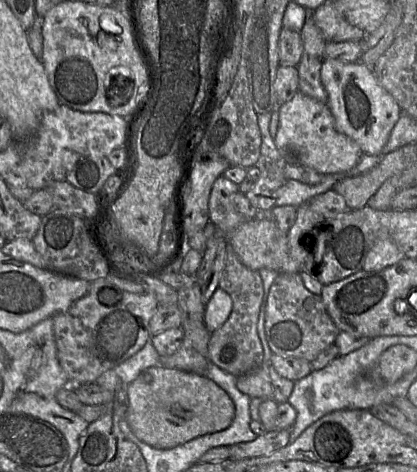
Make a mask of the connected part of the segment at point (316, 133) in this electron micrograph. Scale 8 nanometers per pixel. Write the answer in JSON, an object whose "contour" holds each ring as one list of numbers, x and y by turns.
{"contour":[[300,91,291,100,279,105,279,123,274,142,281,153,294,155,301,165,322,174,347,172,363,154,354,140,336,129,328,105]]}

